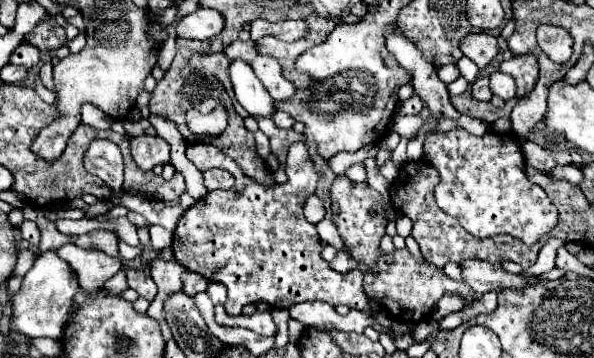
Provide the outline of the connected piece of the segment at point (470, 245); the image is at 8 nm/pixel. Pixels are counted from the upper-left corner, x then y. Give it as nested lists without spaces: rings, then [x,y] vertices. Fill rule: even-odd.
[[[419,159],[419,161],[409,161],[409,163],[401,165],[399,177],[389,187],[391,203],[395,205],[395,209],[399,209],[403,215],[407,215],[413,221],[411,237],[419,243],[421,253],[427,259],[427,263],[431,263],[439,269],[443,269],[447,261],[461,263],[467,259],[481,259],[481,261],[489,261],[491,265],[501,265],[505,259],[509,259],[509,261],[519,263],[523,269],[527,269],[535,263],[539,245],[529,247],[529,245],[521,243],[521,239],[513,239],[511,235],[495,235],[495,237],[485,237],[485,239],[477,239],[477,237],[469,235],[457,223],[457,219],[445,215],[437,207],[435,195],[433,195],[433,187],[437,183],[439,183],[437,171],[429,163],[425,163],[425,159]]]

